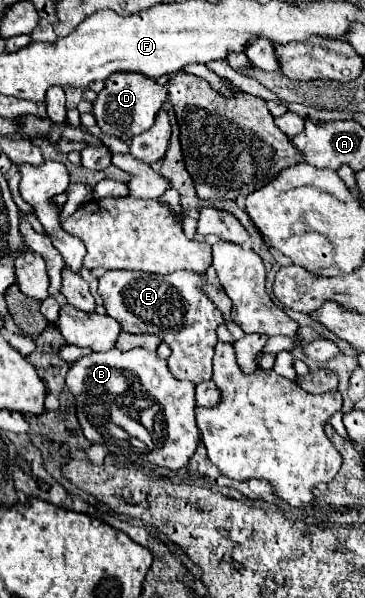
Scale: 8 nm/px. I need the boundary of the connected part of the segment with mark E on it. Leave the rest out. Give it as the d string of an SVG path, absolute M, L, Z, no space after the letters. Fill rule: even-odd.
M105 271L99 277L99 295L107 307L107 315L119 321L125 333L155 333L173 349L169 357L169 369L175 377L201 383L211 379L211 359L217 345L217 327L223 323L221 311L211 303L211 299L201 291L201 277L195 273L171 273L171 275L149 275L143 271Z

